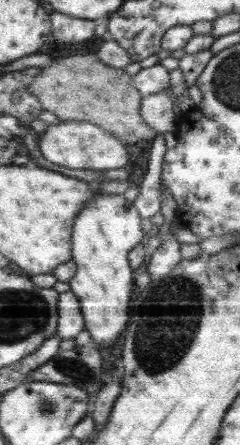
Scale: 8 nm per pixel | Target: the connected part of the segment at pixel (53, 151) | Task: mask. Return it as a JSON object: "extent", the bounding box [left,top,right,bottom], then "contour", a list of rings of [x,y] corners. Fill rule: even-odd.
{"extent":[39,122,129,170],"contour":[[[70,122],[48,124],[44,135],[40,136],[39,148],[42,157],[54,164],[80,170],[112,170],[126,167],[129,163],[124,142],[109,131],[91,122]]]}

